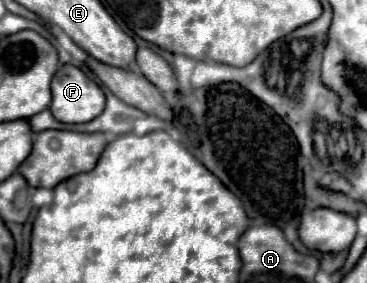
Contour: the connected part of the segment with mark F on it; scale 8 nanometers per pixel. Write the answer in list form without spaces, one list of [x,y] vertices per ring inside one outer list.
[[[72,64],[60,66],[52,80],[50,110],[56,120],[66,124],[90,122],[104,110],[102,88]]]

